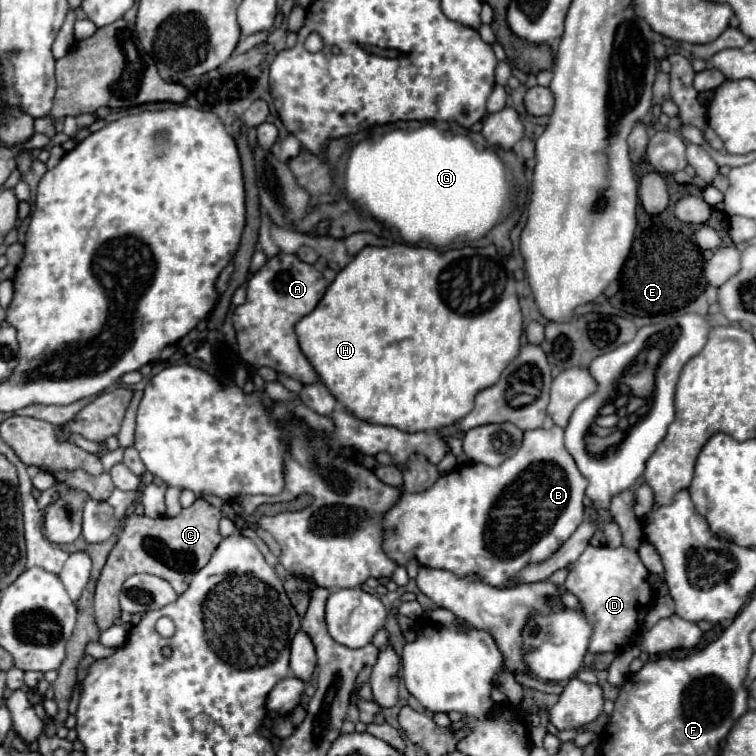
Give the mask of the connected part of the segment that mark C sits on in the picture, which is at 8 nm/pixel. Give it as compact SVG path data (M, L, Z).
M197 498L193 506L183 508L183 512L177 518L147 518L147 516L137 516L131 514L125 520L125 528L121 536L117 538L117 544L113 546L107 564L103 566L101 578L95 588L95 622L101 630L107 630L113 626L115 618L121 614L119 608L119 592L121 584L137 572L147 572L155 574L163 580L167 580L177 594L185 592L187 582L191 574L199 568L203 568L215 548L221 542L219 536L219 520L221 520L221 510L205 502L203 498Z

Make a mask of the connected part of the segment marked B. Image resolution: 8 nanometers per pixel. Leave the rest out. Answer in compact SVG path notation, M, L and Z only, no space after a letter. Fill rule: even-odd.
M553 426L549 430L527 430L523 444L503 464L491 468L487 464L463 464L439 476L439 480L425 492L403 490L399 500L383 514L383 552L399 566L417 560L419 566L445 568L457 572L473 572L495 588L505 588L517 582L519 572L529 564L549 560L561 544L577 530L585 516L583 496L587 480L575 466L575 460L563 446L563 430Z

